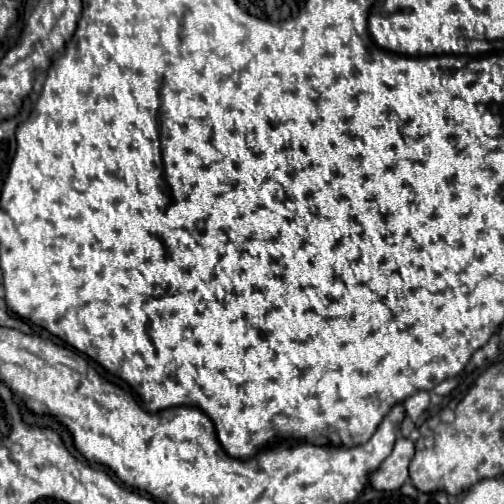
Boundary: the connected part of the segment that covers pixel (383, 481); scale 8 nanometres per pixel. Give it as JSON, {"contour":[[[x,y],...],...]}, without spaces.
{"contour":[[[398,438],[390,456],[380,464],[370,476],[370,484],[376,490],[398,490],[410,476],[408,466],[414,458],[414,442],[408,438]]]}

